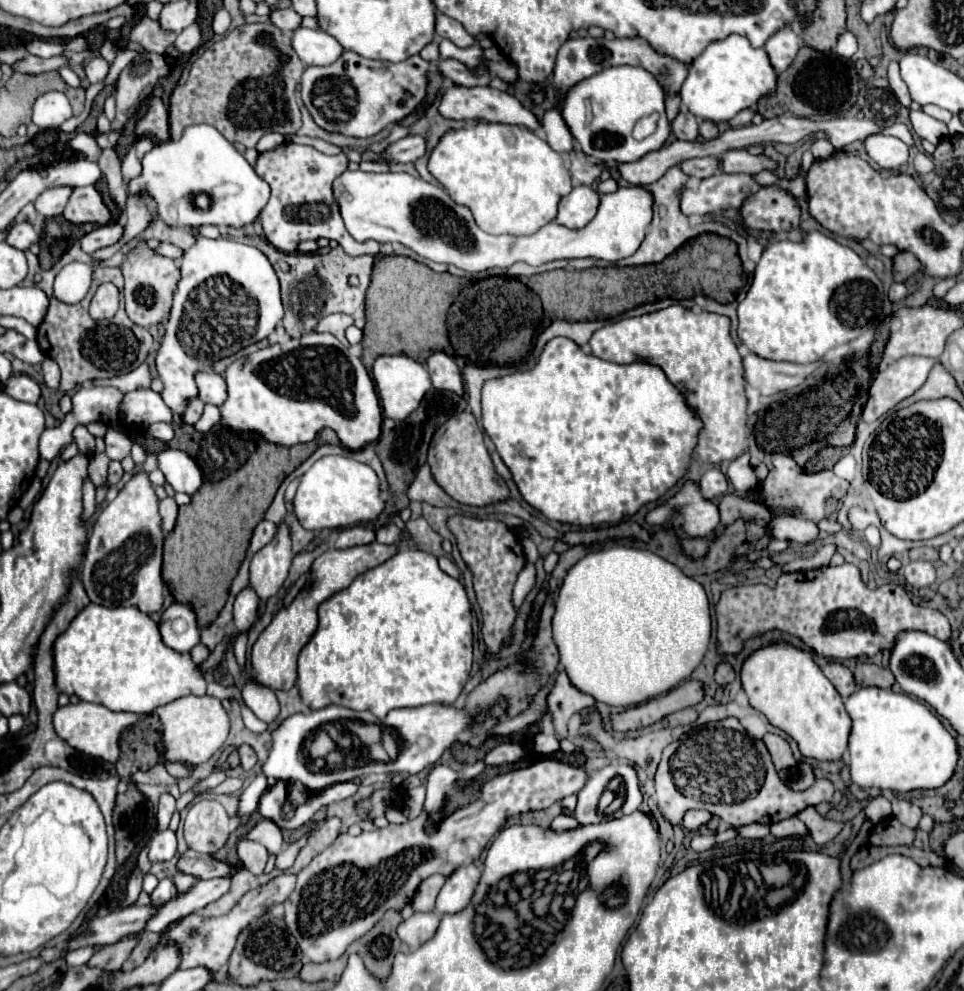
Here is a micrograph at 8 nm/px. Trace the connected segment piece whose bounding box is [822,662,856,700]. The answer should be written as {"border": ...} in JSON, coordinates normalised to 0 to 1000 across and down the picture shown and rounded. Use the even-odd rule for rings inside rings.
{"border":[[[859,668],[853,678],[857,680],[857,684],[865,690],[865,694],[871,698],[871,702],[878,706],[886,696],[888,696],[888,688],[886,688],[886,682],[884,678],[871,670],[871,668]]]}

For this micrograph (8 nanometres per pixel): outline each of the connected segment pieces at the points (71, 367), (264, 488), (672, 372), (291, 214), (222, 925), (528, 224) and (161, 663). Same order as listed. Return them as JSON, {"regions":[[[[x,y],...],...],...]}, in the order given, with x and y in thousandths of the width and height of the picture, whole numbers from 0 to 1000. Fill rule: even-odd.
{"regions":[[[[91,295],[89,301],[81,307],[66,307],[58,301],[52,301],[52,311],[39,329],[39,347],[48,359],[60,365],[64,381],[62,381],[62,396],[73,396],[81,387],[100,381],[116,381],[143,371],[156,357],[160,347],[156,335],[143,327],[139,327],[131,315],[129,305],[124,305],[124,313],[116,323],[95,323],[91,317],[95,297]]],[[[340,432],[334,434],[328,440],[328,444],[324,444],[320,448],[307,448],[303,452],[290,452],[290,450],[274,446],[272,442],[266,442],[263,448],[268,448],[268,450],[263,450],[259,454],[255,466],[249,470],[249,474],[245,474],[245,478],[239,478],[239,480],[234,480],[234,482],[226,484],[226,486],[212,486],[210,492],[207,492],[210,496],[203,496],[195,511],[187,511],[187,519],[185,519],[183,531],[170,545],[168,581],[176,589],[178,599],[180,599],[180,603],[185,607],[201,612],[201,618],[203,618],[203,624],[205,624],[207,632],[218,630],[228,620],[228,616],[232,614],[234,603],[237,603],[239,587],[245,581],[245,577],[247,577],[247,573],[249,573],[249,569],[253,565],[255,553],[259,549],[261,535],[274,523],[274,517],[280,511],[280,507],[282,507],[288,490],[293,488],[293,484],[303,474],[307,474],[332,448],[346,448],[349,450],[351,446],[353,446],[351,440],[344,434],[340,434]]],[[[699,307],[689,313],[662,321],[647,321],[618,333],[612,341],[614,357],[639,367],[654,367],[662,361],[685,367],[697,387],[716,402],[730,426],[722,464],[745,468],[772,458],[774,444],[774,398],[772,371],[766,351],[757,341],[757,321],[739,315],[720,317],[718,313]]],[[[295,143],[295,145],[286,147],[284,151],[272,153],[266,163],[266,176],[272,182],[276,182],[278,188],[282,190],[282,198],[268,220],[276,242],[284,250],[288,250],[297,256],[307,254],[307,248],[313,242],[340,240],[340,242],[349,242],[363,258],[371,258],[371,256],[390,258],[394,252],[394,246],[388,242],[382,242],[378,246],[369,244],[361,236],[361,232],[355,224],[355,218],[353,218],[353,212],[346,202],[342,186],[357,172],[359,172],[357,153],[353,153],[351,157],[338,157],[324,147],[311,147],[305,143]]],[[[290,882],[286,886],[282,886],[278,892],[274,894],[268,894],[263,898],[257,898],[257,902],[253,902],[249,906],[249,910],[237,920],[237,922],[230,922],[230,924],[220,924],[220,926],[210,926],[207,922],[195,922],[191,924],[187,930],[183,930],[174,940],[168,942],[166,947],[166,953],[174,953],[174,951],[180,951],[185,957],[187,957],[187,963],[189,963],[189,969],[187,969],[187,975],[185,977],[203,977],[203,975],[212,975],[216,979],[220,979],[220,983],[226,983],[237,967],[239,967],[239,961],[243,959],[243,953],[245,953],[245,947],[247,942],[261,930],[266,928],[270,922],[274,922],[274,914],[282,914],[282,912],[293,912],[301,900],[305,898],[307,894],[307,884],[305,882]],[[191,928],[199,928],[199,934],[197,936],[191,936]],[[199,938],[205,938],[207,945],[197,945]]],[[[496,123],[488,129],[461,133],[461,139],[456,139],[452,149],[446,153],[444,174],[465,192],[473,206],[485,208],[494,226],[508,236],[554,236],[558,230],[577,220],[581,200],[593,192],[591,174],[585,168],[583,157],[546,127],[531,125]]],[[[102,609],[89,612],[71,632],[66,640],[60,642],[60,646],[54,652],[56,658],[56,676],[58,676],[58,692],[66,700],[79,700],[87,708],[102,708],[108,710],[112,716],[118,718],[141,718],[141,720],[156,720],[164,712],[170,712],[183,704],[203,700],[214,700],[214,686],[207,678],[207,672],[201,670],[199,662],[195,658],[183,658],[174,652],[170,652],[166,644],[164,630],[149,620],[147,616],[141,616],[141,612],[135,614],[108,614]]]]}

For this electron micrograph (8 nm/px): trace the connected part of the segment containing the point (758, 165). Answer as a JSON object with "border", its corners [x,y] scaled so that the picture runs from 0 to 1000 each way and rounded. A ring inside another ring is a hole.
{"border":[[[755,151],[747,157],[747,170],[749,174],[776,174],[784,176],[797,170],[803,170],[805,165],[795,157],[780,157],[774,151]]]}

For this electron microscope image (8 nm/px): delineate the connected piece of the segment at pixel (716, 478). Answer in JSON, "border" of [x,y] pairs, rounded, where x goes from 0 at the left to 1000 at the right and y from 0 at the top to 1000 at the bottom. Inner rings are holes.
{"border":[[[734,474],[726,484],[726,496],[732,505],[743,505],[745,501],[753,498],[753,480],[747,474]]]}

